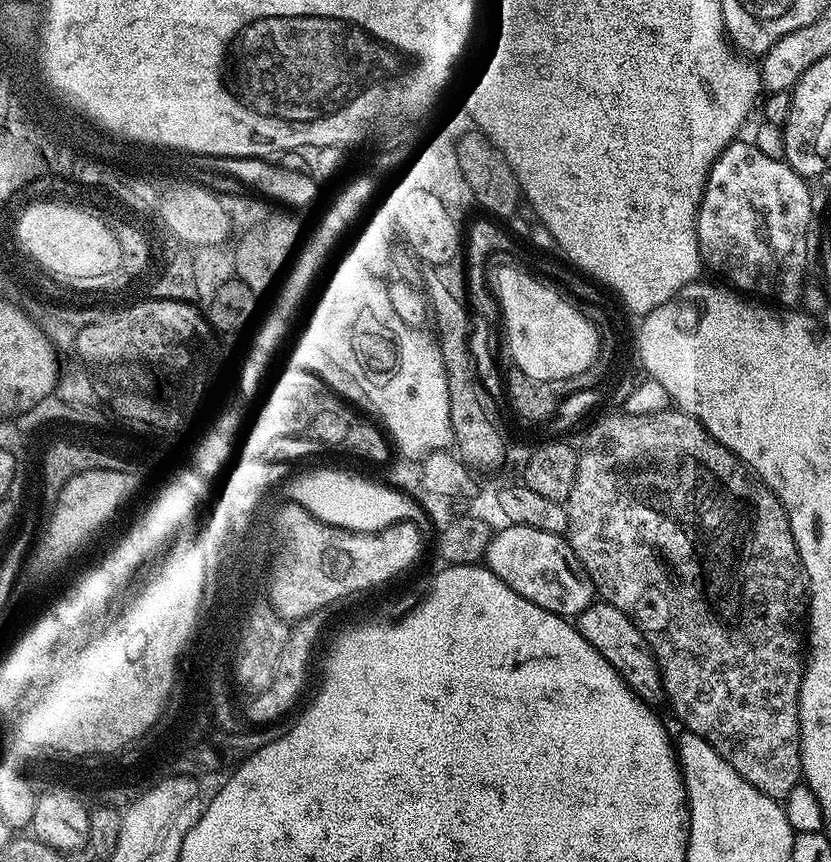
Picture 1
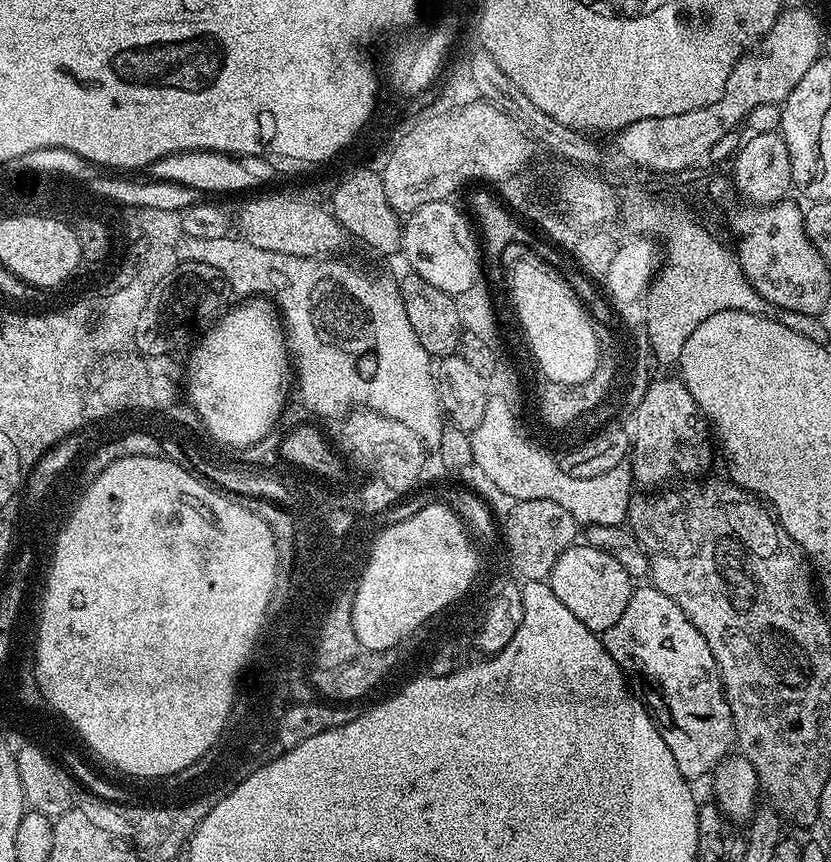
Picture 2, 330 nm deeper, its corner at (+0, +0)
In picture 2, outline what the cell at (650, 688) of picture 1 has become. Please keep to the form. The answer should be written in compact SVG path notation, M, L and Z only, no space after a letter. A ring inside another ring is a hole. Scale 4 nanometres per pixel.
M636 586L633 587L630 602L626 602L626 610L622 610L622 618L618 618L610 630L602 633L602 639L610 658L614 658L620 671L651 712L656 727L660 729L660 737L666 746L670 746L670 754L674 754L674 762L684 779L696 782L699 776L707 777L718 761L733 751L734 733L730 706L724 697L724 685L720 682L720 671L716 669L706 638L698 634L690 618L686 618L686 614L682 614L680 607L666 598L666 594L651 586Z

